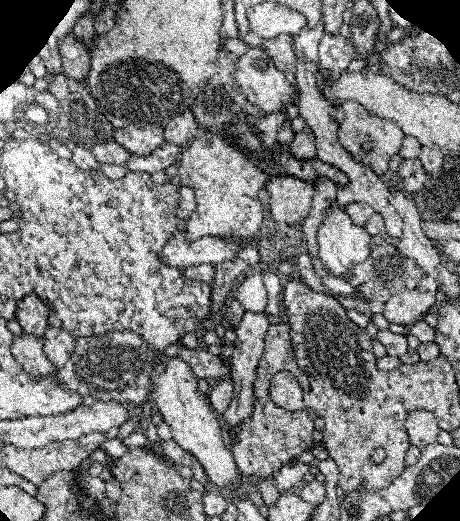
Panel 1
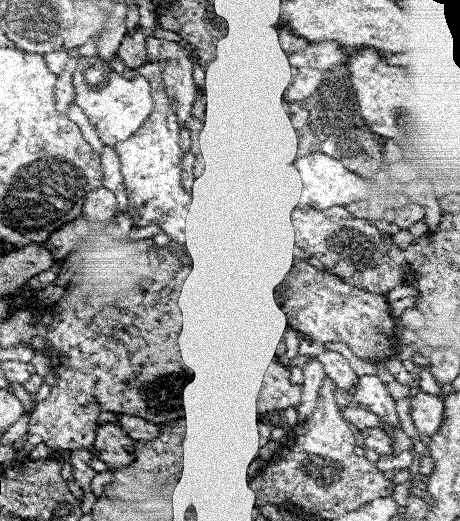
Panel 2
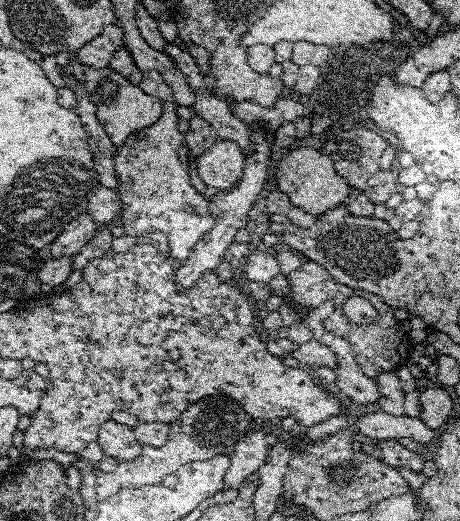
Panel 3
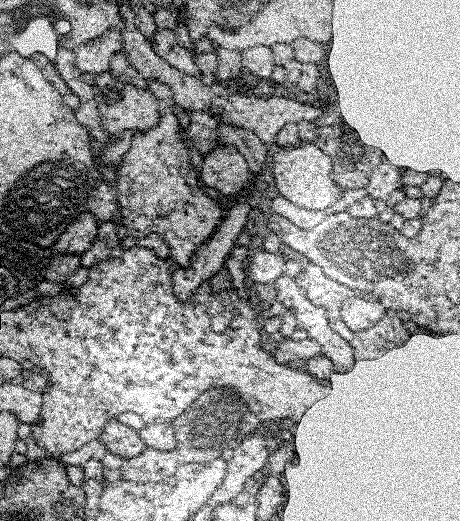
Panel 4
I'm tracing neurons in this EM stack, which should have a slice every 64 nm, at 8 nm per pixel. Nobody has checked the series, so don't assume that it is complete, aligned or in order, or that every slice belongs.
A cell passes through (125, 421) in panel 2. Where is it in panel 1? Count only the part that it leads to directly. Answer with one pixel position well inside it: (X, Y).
(59, 346)

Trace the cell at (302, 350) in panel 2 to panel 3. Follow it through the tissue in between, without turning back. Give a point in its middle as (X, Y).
(279, 348)

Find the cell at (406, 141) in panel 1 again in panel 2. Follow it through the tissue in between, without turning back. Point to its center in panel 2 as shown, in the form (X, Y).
(289, 43)

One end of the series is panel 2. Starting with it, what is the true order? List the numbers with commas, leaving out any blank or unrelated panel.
2, 3, 4, 1

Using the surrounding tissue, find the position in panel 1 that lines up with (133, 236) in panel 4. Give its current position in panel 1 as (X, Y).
(177, 176)

